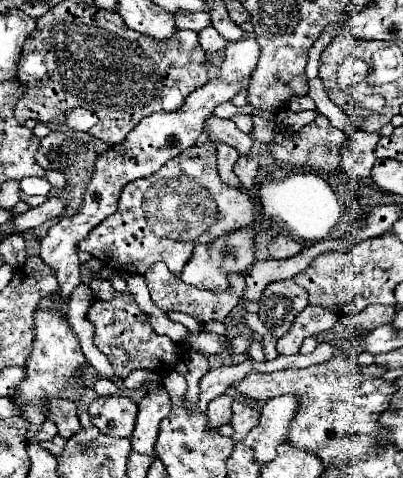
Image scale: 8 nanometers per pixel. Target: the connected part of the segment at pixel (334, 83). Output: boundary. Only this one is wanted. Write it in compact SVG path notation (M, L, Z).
M336 37L320 55L318 79L322 79L330 101L334 101L342 111L346 111L346 105L344 105L344 91L338 85L338 67L342 67L346 57L354 53L354 45L356 39L352 37Z

